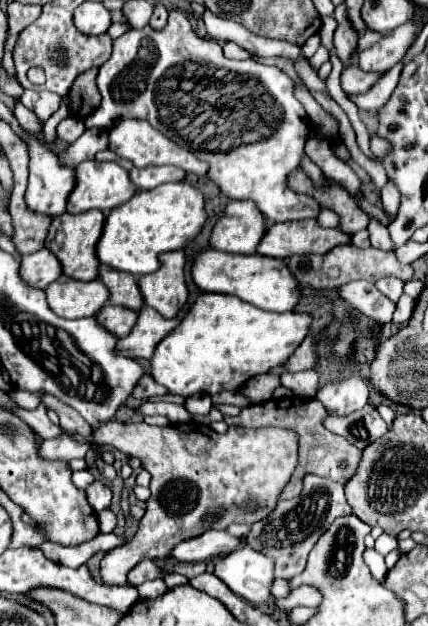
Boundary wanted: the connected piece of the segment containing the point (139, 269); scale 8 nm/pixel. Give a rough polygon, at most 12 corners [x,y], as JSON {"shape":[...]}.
{"shape":[[184,181],[136,191],[106,215],[98,261],[136,277],[200,233]]}

